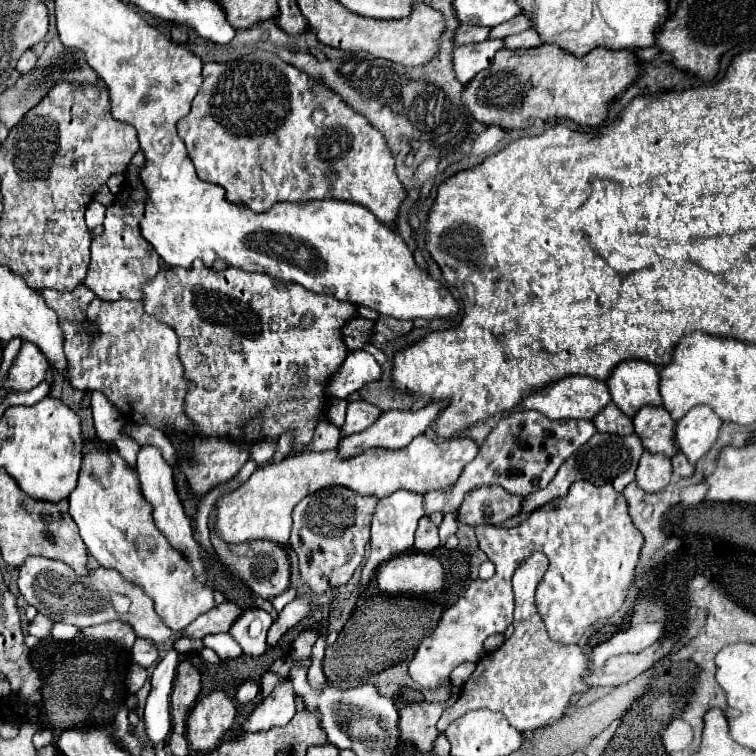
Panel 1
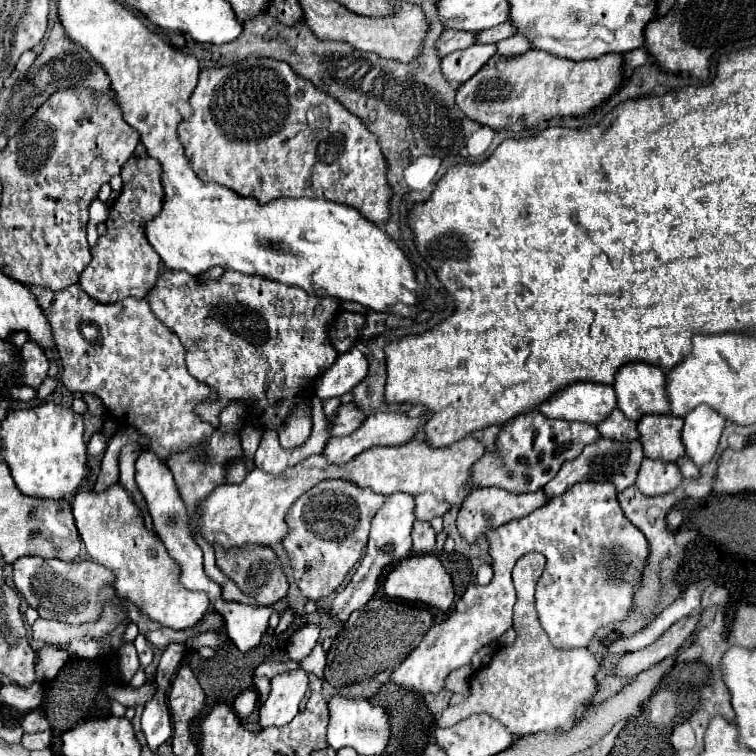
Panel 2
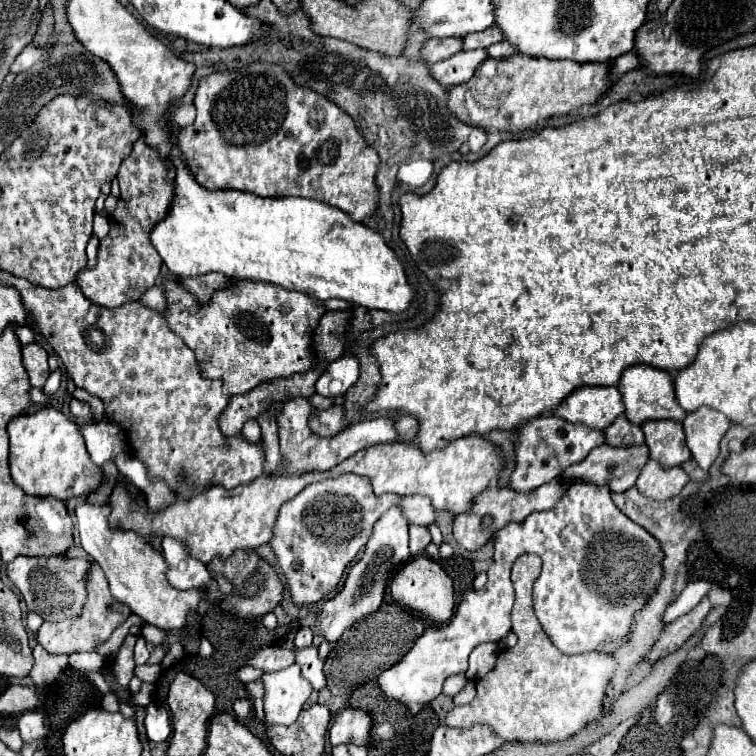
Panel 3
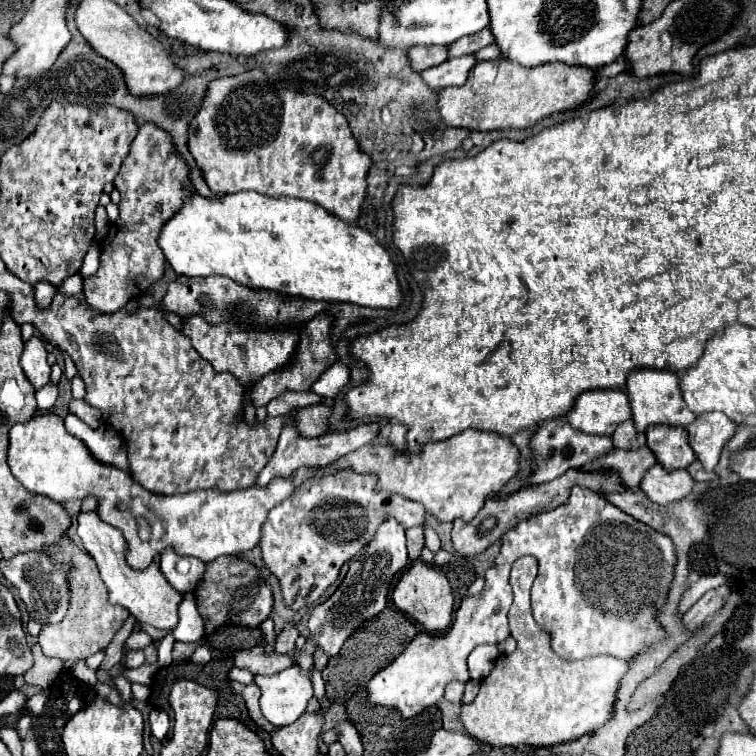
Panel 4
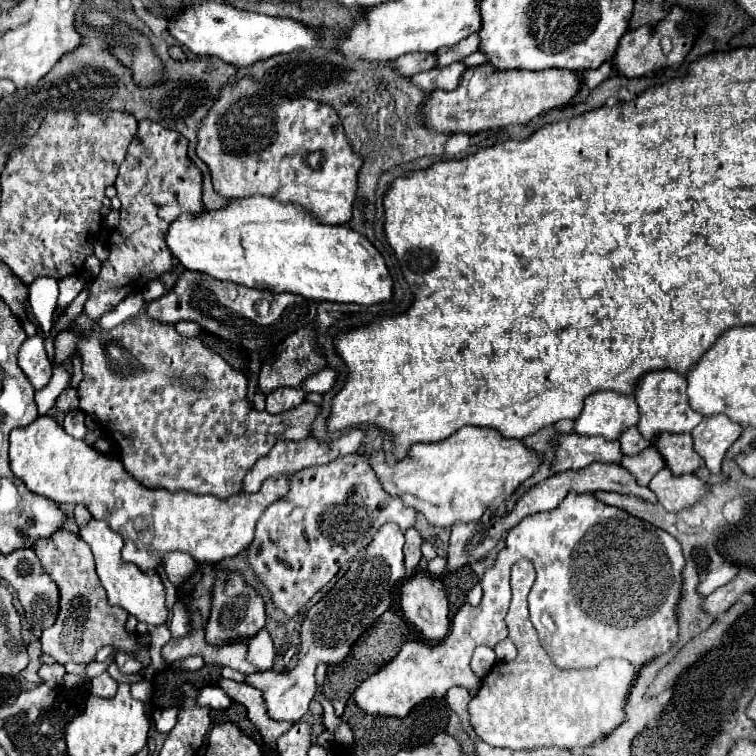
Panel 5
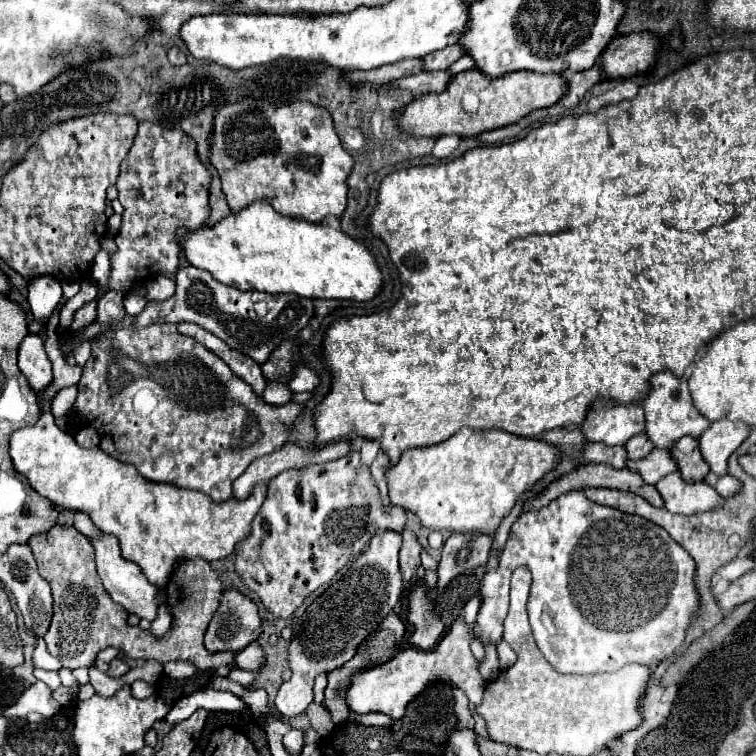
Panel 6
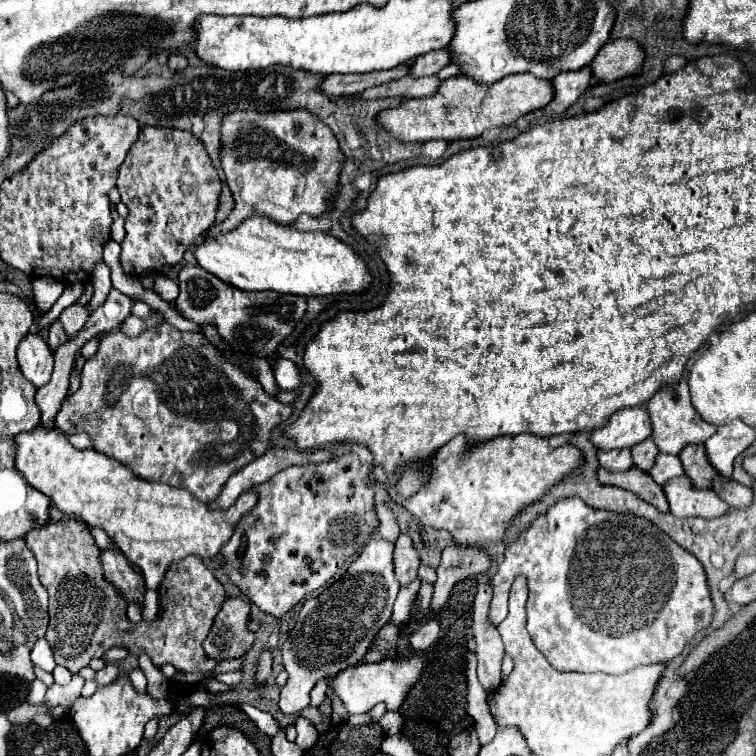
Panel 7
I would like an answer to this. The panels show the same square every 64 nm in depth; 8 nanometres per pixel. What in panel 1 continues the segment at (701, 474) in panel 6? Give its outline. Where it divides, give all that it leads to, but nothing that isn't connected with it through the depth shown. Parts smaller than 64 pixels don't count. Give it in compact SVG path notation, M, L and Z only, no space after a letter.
M642 408L632 422L638 438L650 454L674 456L678 452L678 446L674 444L676 420L672 420L666 408Z

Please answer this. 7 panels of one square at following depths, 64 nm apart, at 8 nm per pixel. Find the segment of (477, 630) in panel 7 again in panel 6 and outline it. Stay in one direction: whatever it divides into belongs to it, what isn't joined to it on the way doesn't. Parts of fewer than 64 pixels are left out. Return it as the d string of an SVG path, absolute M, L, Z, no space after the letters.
M484 642L484 660L480 662L480 676L488 684L490 680L496 680L500 672L500 662L498 662L498 650L496 642Z

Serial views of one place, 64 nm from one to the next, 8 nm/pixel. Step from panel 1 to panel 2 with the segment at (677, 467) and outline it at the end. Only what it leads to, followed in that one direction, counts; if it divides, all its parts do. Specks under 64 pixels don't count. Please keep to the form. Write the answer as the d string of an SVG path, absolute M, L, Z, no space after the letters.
M680 458L680 460L676 460L676 464L678 464L678 468L680 468L680 472L684 474L684 478L698 478L700 476L700 468L690 460L690 458Z

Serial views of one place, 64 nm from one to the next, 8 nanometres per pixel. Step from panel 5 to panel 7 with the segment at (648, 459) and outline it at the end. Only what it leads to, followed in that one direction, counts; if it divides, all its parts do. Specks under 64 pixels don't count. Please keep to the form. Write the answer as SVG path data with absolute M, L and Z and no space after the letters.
M658 454L656 456L656 464L654 468L648 472L658 484L666 484L666 480L678 478L684 474L684 468L678 460L678 456L670 456L670 454Z

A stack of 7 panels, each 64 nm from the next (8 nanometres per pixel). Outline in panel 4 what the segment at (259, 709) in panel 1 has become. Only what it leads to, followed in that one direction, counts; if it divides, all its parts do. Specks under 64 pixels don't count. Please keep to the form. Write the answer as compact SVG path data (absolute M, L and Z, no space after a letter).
M290 666L272 676L254 676L254 684L262 690L262 714L274 726L296 722L312 698L312 670L302 672L300 666Z

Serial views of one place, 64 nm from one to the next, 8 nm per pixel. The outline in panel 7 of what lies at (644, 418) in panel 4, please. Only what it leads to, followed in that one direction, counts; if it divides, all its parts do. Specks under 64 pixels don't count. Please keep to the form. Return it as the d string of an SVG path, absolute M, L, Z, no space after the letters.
M680 380L680 382L674 382L666 388L662 388L660 392L656 392L648 406L650 410L650 422L652 422L652 440L654 444L658 446L658 450L662 454L678 454L682 452L682 448L690 446L690 444L704 444L714 432L716 432L716 426L704 422L698 412L694 410L692 402L690 402L690 394L688 394L688 384L686 380Z

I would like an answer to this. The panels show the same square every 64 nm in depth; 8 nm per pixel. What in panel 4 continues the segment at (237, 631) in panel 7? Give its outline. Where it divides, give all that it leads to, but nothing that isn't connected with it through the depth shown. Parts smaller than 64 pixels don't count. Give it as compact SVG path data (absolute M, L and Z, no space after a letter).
M236 556L218 558L206 564L204 580L200 582L196 590L196 606L198 606L200 616L204 618L206 634L214 634L224 626L258 628L272 612L272 592L268 586L260 582L258 570L252 564L238 560Z

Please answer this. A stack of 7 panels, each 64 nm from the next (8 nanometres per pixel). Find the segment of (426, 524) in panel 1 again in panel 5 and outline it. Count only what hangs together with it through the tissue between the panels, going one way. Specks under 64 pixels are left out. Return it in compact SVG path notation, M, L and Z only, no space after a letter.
M414 528L406 530L406 544L404 544L404 566L406 566L406 574L408 574L406 578L410 578L412 574L418 572L416 568L418 568L418 562L422 558L420 546L422 546L420 534Z

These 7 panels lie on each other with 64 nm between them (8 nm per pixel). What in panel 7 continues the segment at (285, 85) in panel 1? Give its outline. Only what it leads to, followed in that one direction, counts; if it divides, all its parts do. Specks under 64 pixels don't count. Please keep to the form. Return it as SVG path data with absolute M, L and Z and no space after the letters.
M236 110L222 120L222 168L228 178L228 186L234 194L234 212L224 220L224 224L208 228L206 240L218 238L222 232L234 230L242 220L258 214L280 224L292 224L300 214L320 216L330 208L330 200L336 196L336 184L342 164L342 152L332 130L314 118L306 110L272 112L262 114L256 110Z

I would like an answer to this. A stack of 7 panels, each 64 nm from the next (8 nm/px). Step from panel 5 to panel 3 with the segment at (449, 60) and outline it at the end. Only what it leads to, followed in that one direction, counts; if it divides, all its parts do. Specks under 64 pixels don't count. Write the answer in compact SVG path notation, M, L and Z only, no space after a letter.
M490 26L478 34L470 34L470 36L464 36L462 40L462 50L474 50L474 48L488 48L496 42L502 40L502 36L498 34L500 30L496 26Z

